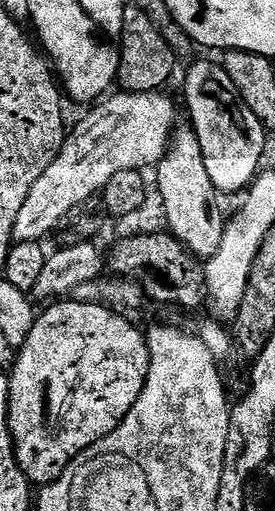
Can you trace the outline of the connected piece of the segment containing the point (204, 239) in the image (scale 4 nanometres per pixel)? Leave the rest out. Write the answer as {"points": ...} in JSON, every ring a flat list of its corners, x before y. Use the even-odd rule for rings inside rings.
{"points":[[180,125,172,132,172,142,168,145,168,151,154,168,156,174,156,187,160,190,160,203,164,206,164,219,167,230,180,244,185,247,190,254,195,255,201,261,212,258,214,253,218,253,218,245,222,245,222,233,226,216,220,208,218,192,210,181,210,173,206,173,206,161,202,157,202,145,198,145,198,137,191,126]]}

